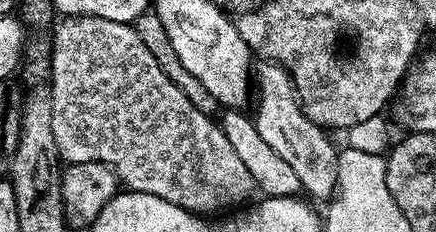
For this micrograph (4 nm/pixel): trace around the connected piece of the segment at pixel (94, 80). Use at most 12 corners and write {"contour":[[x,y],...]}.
{"contour":[[63,17],[63,163],[190,214],[256,187],[128,22]]}

